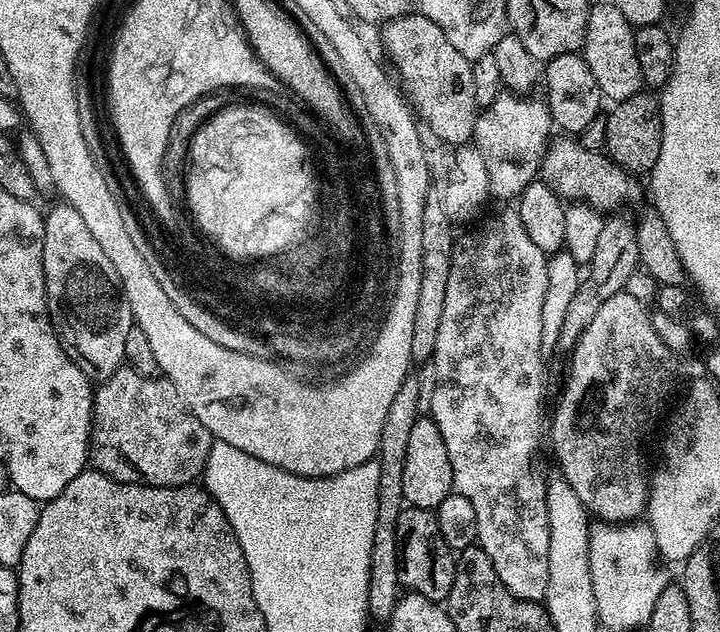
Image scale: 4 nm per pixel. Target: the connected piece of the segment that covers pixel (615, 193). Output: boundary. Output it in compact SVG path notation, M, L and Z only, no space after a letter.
M572 138L553 139L548 145L548 152L540 163L539 179L568 202L583 202L601 214L608 214L611 208L620 208L640 196L640 184L633 173L619 168L608 159L603 151L586 150Z

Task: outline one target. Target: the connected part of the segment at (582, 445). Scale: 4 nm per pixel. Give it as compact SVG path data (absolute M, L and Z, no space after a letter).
M622 291L606 298L598 306L598 314L582 330L572 345L568 364L568 381L560 396L556 413L551 413L552 452L560 463L559 475L570 482L574 494L584 503L584 509L597 521L620 525L639 521L648 507L647 475L640 476L644 468L640 465L640 439L648 432L652 419L660 412L660 403L672 392L676 380L677 357L658 338L652 325L652 316L647 312L645 301L634 298L634 294Z

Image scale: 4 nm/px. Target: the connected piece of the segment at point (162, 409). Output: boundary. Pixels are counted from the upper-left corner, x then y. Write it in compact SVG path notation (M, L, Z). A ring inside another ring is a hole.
M121 366L110 378L95 385L92 397L92 441L88 459L95 471L123 484L149 484L155 488L182 488L199 481L210 458L213 436L167 378L143 376Z

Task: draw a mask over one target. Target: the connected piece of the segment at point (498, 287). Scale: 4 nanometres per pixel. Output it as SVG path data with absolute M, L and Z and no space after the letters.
M508 210L508 212L500 212L497 216L492 216L489 220L481 222L477 228L472 228L469 232L464 232L455 237L455 244L452 250L452 256L446 261L448 263L448 277L446 278L446 296L442 307L442 320L438 327L438 336L435 339L434 350L432 359L430 361L430 371L436 378L436 385L434 386L434 394L432 395L432 407L430 409L430 418L438 426L438 431L442 433L442 442L446 442L446 454L450 454L450 470L452 471L452 487L455 492L462 494L462 498L470 498L470 502L474 505L474 515L478 517L478 534L476 535L478 547L489 556L489 561L493 563L494 570L497 571L498 578L502 578L502 586L510 594L514 594L519 600L526 600L529 602L543 601L546 594L546 586L550 578L550 518L546 510L546 490L548 489L548 476L544 468L540 465L540 427L545 427L546 412L544 416L544 358L546 358L546 351L542 348L542 306L543 299L546 296L547 286L547 268L549 257L542 251L538 250L538 246L534 246L534 242L526 234L526 226L522 226L522 218L515 212L515 210Z

